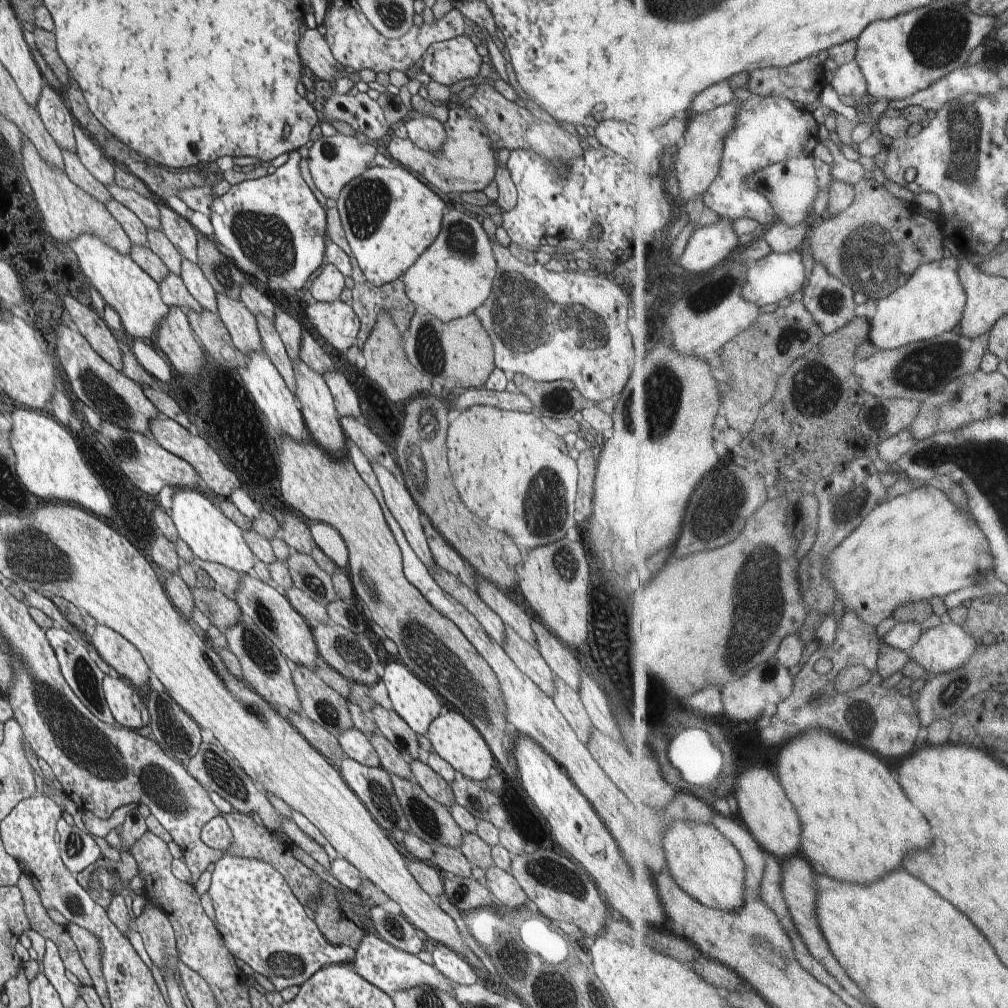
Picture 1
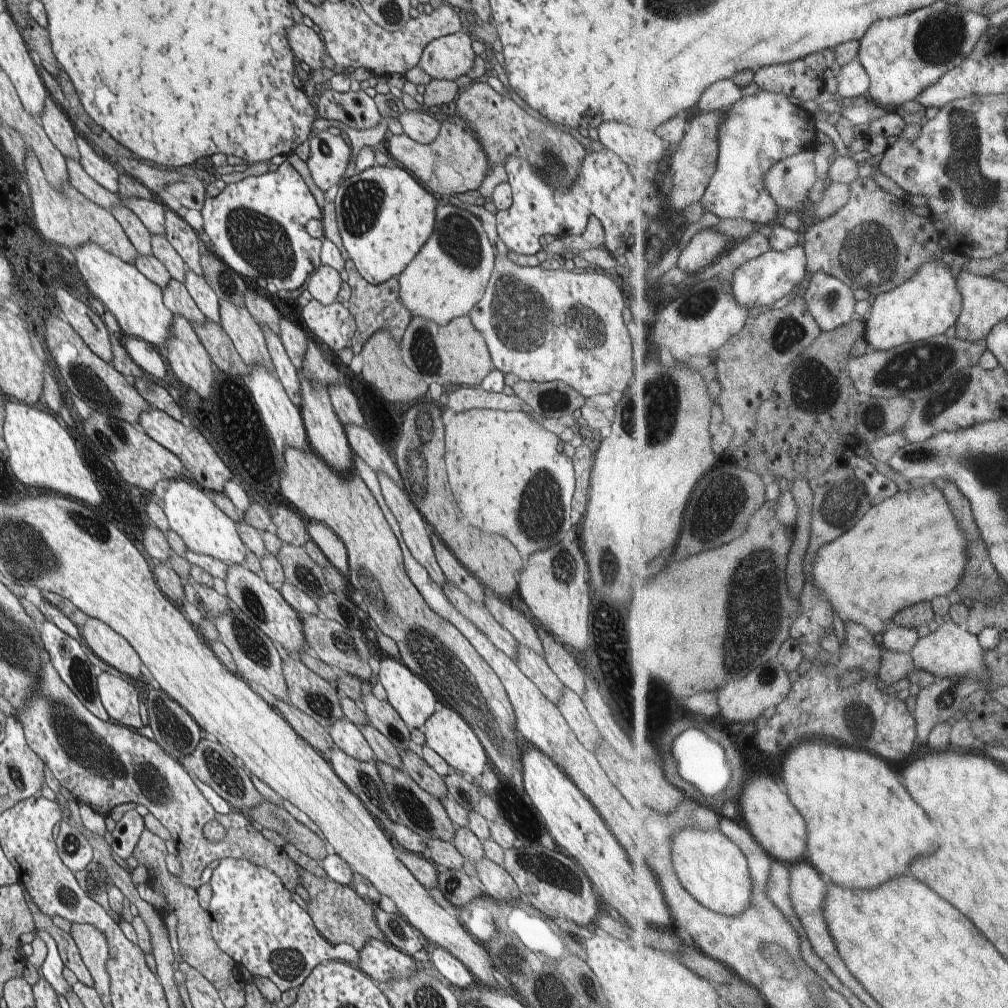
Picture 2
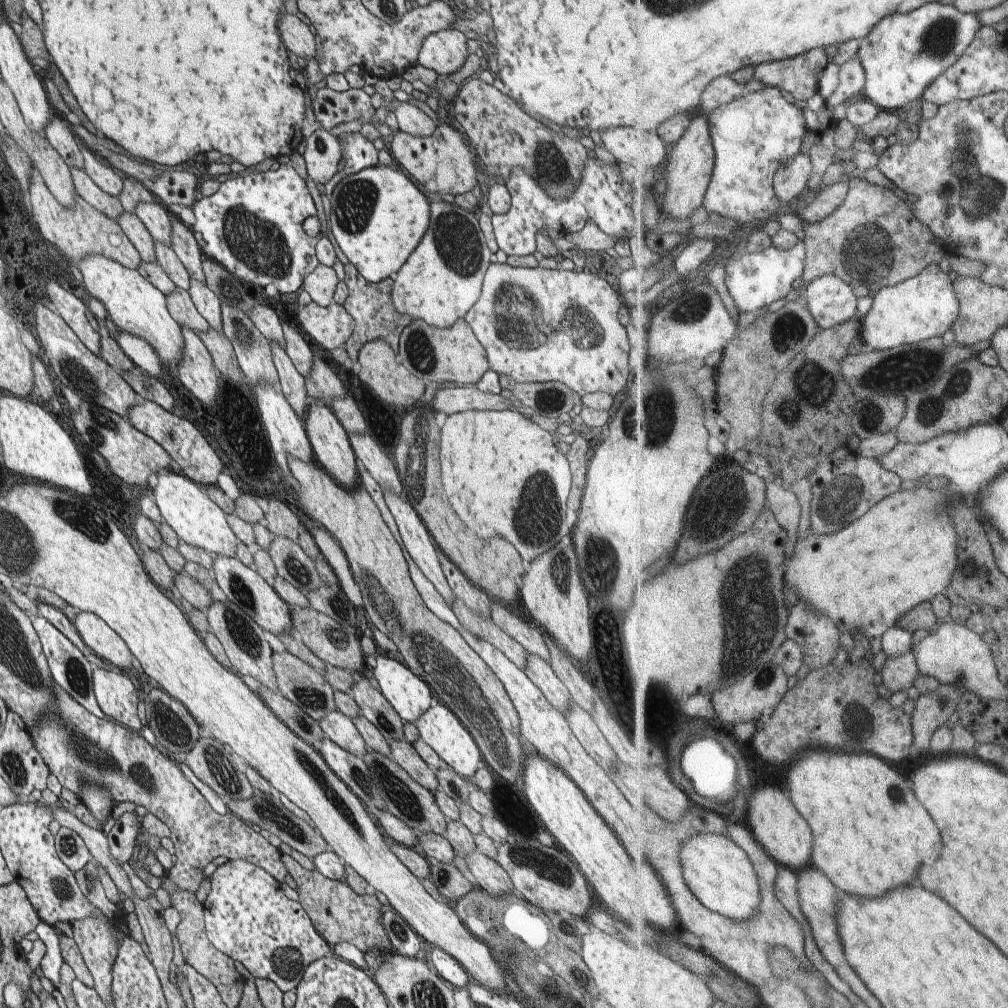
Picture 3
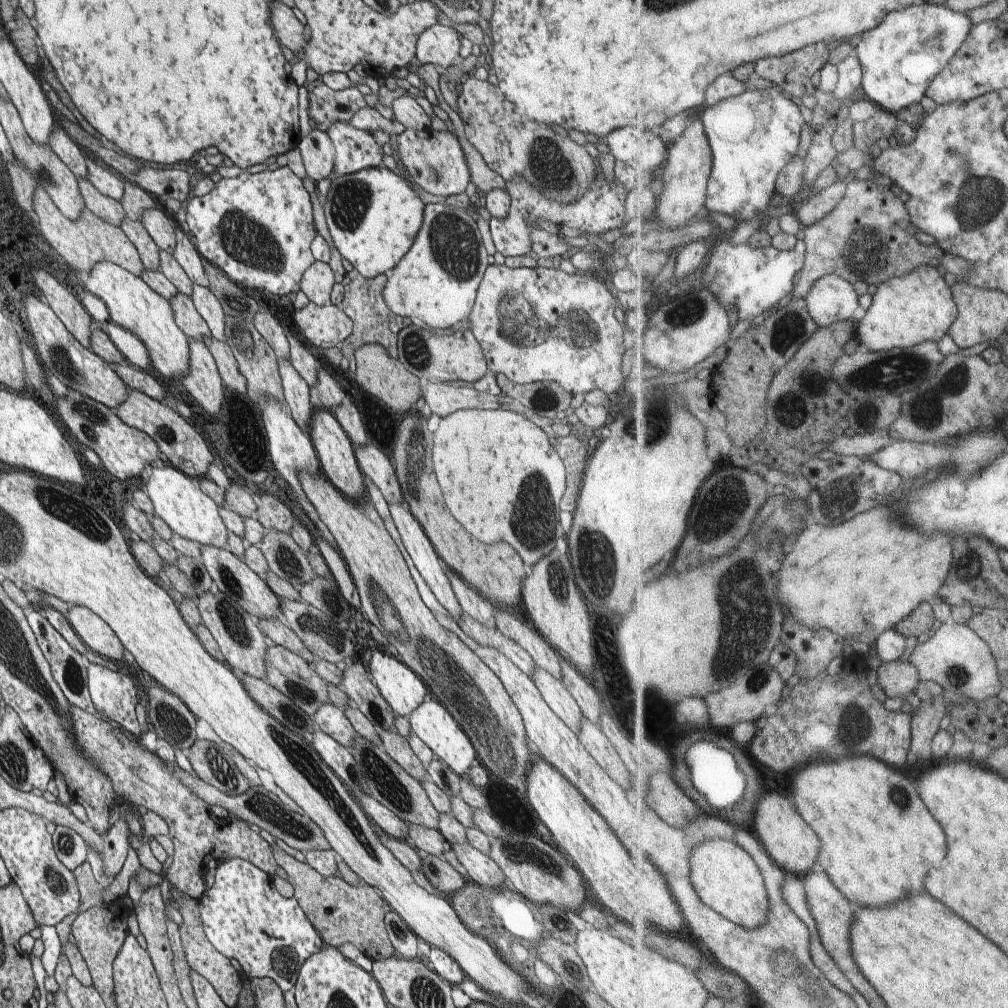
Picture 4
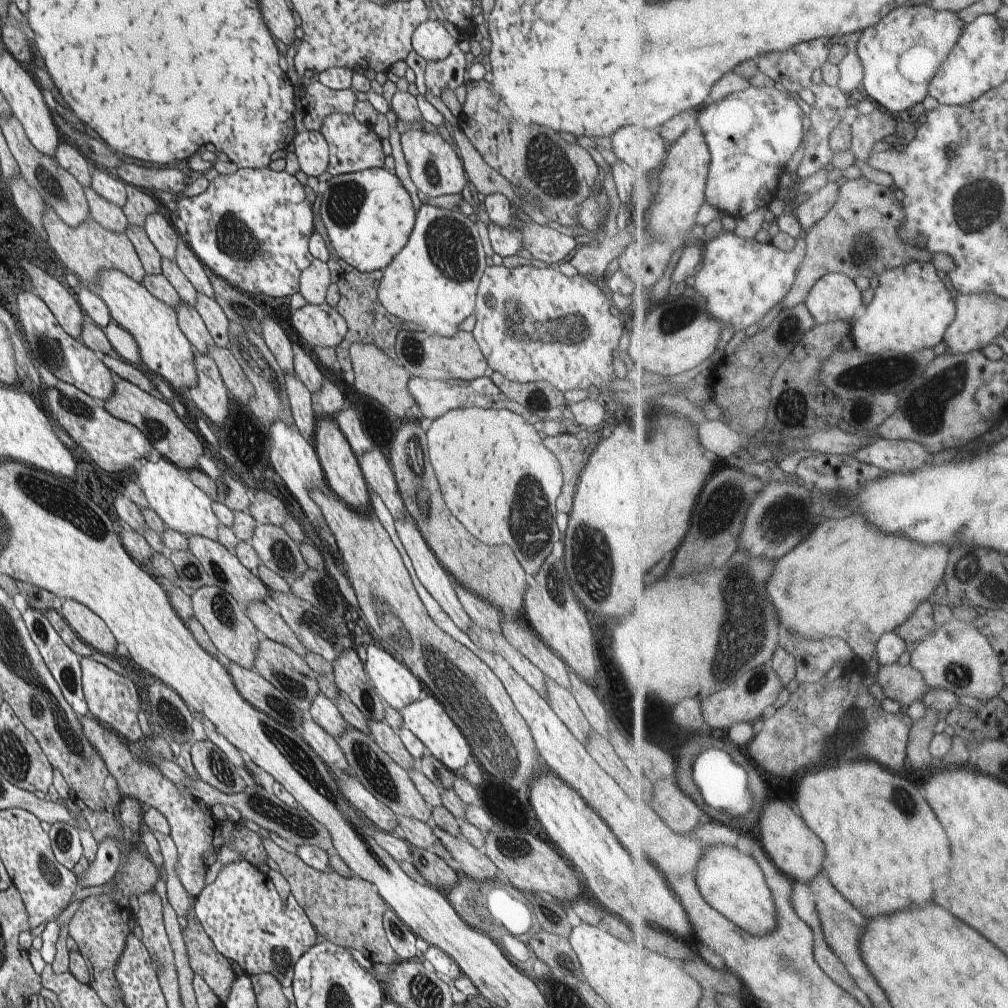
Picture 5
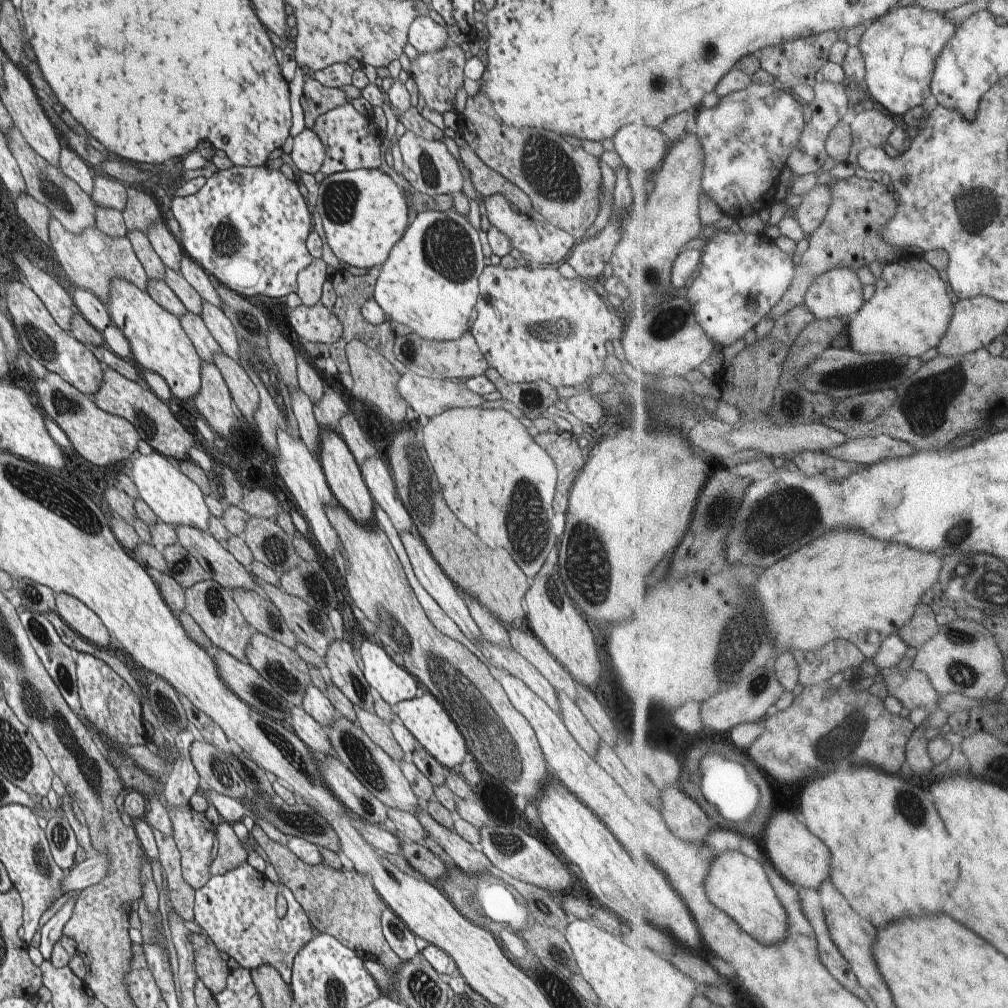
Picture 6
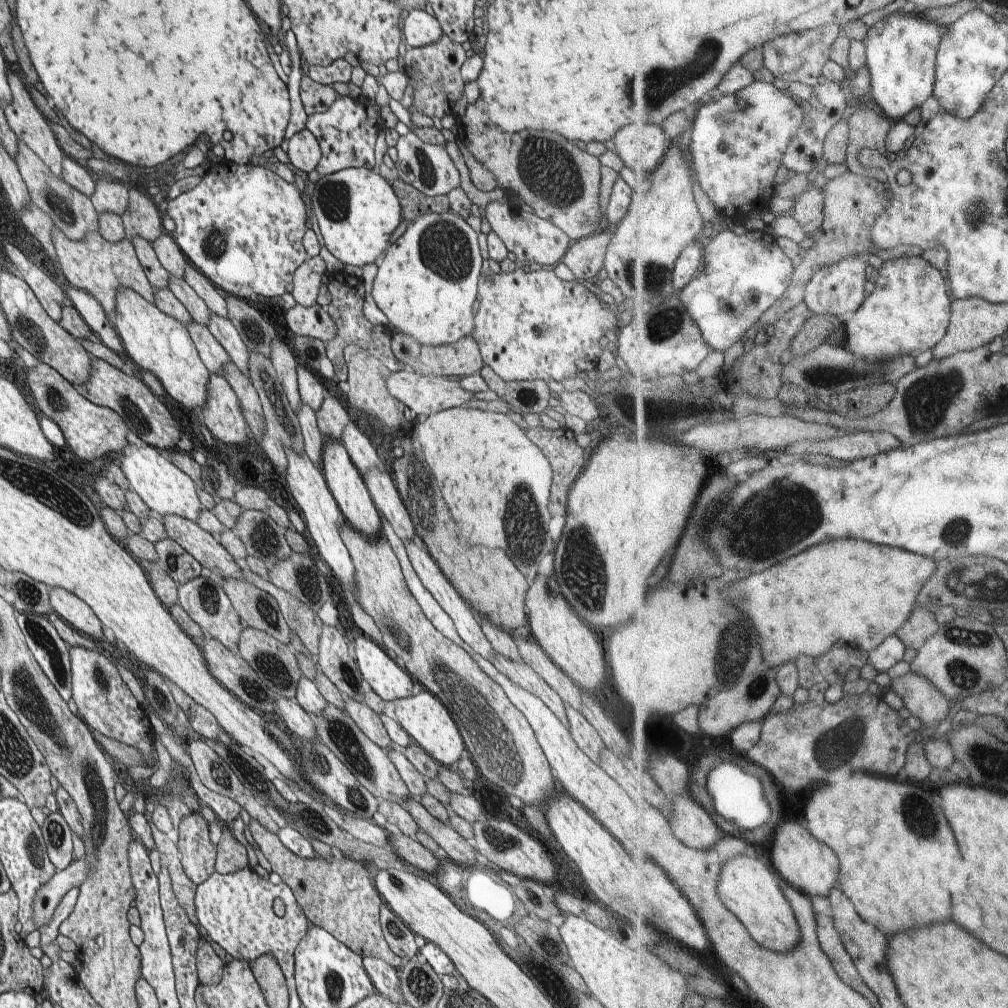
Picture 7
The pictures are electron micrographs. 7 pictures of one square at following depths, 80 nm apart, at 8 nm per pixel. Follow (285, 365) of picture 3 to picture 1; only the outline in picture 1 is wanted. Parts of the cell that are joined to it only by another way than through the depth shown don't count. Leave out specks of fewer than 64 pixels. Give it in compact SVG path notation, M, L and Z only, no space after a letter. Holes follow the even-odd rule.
M258 314L255 318L260 338L262 338L262 348L264 348L265 355L272 362L272 365L276 368L280 376L282 376L282 380L288 386L288 390L294 395L297 388L296 372L294 372L293 362L288 357L282 343L282 338L276 332L273 322L268 320L266 316Z

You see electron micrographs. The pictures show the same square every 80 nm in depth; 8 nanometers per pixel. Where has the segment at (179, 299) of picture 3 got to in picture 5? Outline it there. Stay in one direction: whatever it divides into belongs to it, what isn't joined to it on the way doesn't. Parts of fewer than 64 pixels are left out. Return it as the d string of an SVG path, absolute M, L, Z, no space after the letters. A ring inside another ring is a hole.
M180 301L180 306L176 308L175 312L177 313L179 328L188 338L195 352L208 355L208 346L214 346L215 343L200 314L195 308L182 301Z

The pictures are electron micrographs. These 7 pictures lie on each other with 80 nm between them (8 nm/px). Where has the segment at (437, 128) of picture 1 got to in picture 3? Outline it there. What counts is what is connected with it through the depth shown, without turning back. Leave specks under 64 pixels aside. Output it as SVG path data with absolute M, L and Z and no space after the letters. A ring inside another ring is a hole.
M404 101L395 110L393 123L400 131L415 137L428 137L437 127L437 124L424 111Z

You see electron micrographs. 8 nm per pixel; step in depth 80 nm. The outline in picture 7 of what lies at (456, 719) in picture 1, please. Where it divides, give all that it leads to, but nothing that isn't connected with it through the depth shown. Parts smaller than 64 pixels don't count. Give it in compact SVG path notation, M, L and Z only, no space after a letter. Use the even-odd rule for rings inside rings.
M429 691L420 692L416 696L394 700L394 714L399 725L431 758L446 767L455 767L460 754L465 750L463 739L460 738L459 728L452 721L451 714L443 703Z

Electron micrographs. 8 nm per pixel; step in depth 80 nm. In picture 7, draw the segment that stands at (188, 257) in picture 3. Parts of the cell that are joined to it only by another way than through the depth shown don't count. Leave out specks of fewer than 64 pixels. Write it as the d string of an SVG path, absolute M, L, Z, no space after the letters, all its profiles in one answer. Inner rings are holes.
M190 263L184 270L183 280L204 300L212 314L218 314L220 318L228 319L227 303L222 292Z

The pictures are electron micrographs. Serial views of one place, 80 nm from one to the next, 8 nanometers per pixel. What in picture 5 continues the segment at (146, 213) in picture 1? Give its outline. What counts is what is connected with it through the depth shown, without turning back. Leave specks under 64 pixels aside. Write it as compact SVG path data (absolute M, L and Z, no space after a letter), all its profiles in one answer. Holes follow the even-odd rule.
M156 212L146 218L143 228L161 257L174 261L180 236L172 222L168 222L160 212Z

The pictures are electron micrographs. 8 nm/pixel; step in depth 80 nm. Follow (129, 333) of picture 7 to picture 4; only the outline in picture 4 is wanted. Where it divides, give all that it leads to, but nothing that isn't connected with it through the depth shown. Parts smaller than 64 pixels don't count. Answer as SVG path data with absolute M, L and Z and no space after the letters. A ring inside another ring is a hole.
M98 262L87 275L82 276L82 288L98 296L106 307L110 321L131 334L146 346L150 365L166 378L188 376L190 344L186 334L176 325L174 312L168 300L156 294L141 277L130 274L112 262Z

